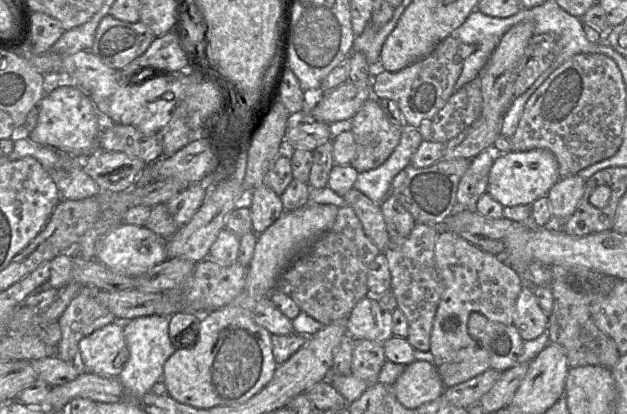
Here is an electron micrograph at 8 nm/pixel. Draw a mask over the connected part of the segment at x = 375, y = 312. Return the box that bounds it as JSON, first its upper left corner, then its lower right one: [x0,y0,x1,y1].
[346,297,393,344]

